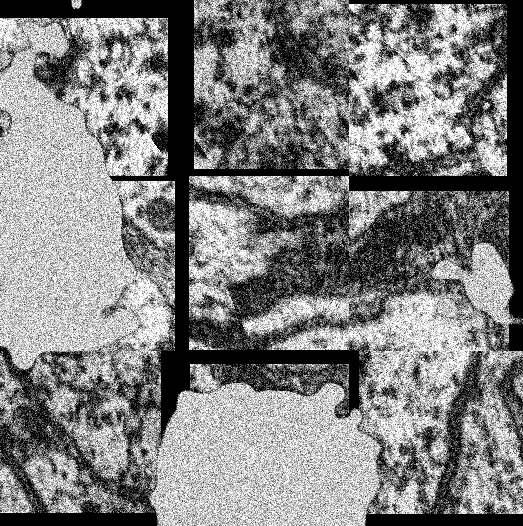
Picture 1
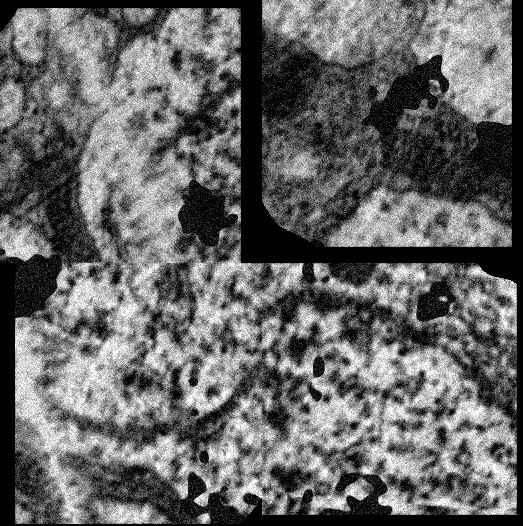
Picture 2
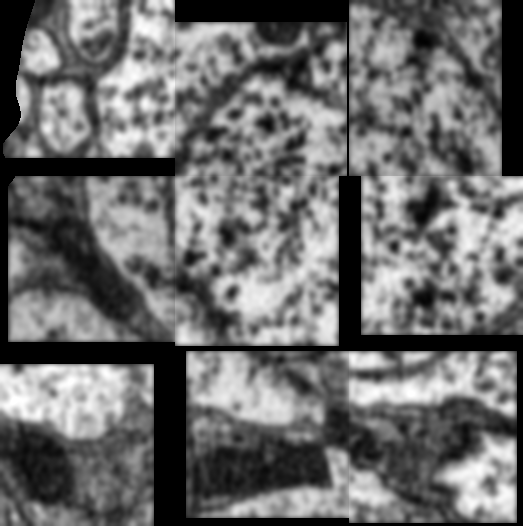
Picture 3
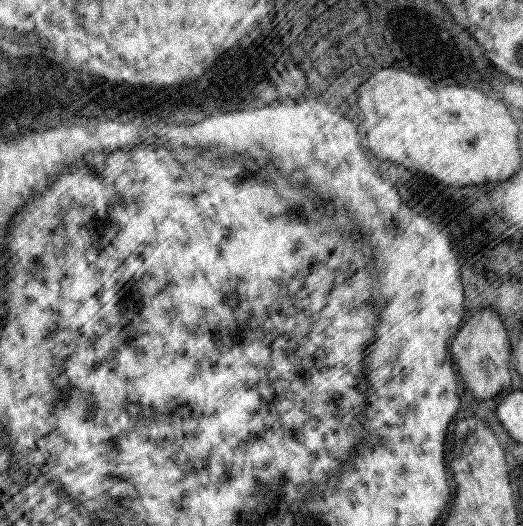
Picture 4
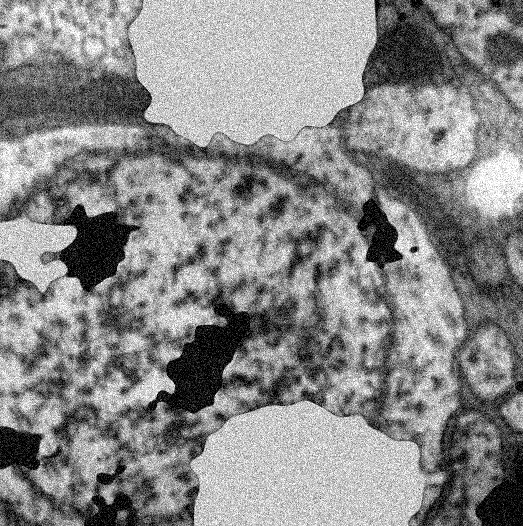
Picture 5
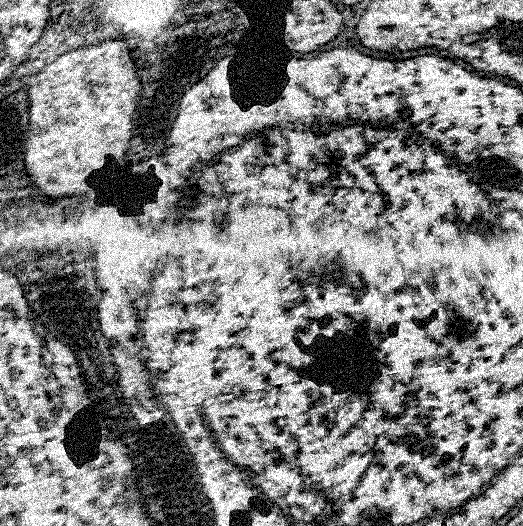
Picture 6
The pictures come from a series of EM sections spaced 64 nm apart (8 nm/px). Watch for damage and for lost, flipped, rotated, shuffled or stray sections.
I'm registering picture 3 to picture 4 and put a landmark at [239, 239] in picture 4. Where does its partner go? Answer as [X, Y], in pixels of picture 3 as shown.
[279, 299]

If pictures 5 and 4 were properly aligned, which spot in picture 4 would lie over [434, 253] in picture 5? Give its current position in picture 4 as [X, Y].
[451, 256]

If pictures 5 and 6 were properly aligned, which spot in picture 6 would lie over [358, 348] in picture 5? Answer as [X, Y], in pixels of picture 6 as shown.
[316, 166]

